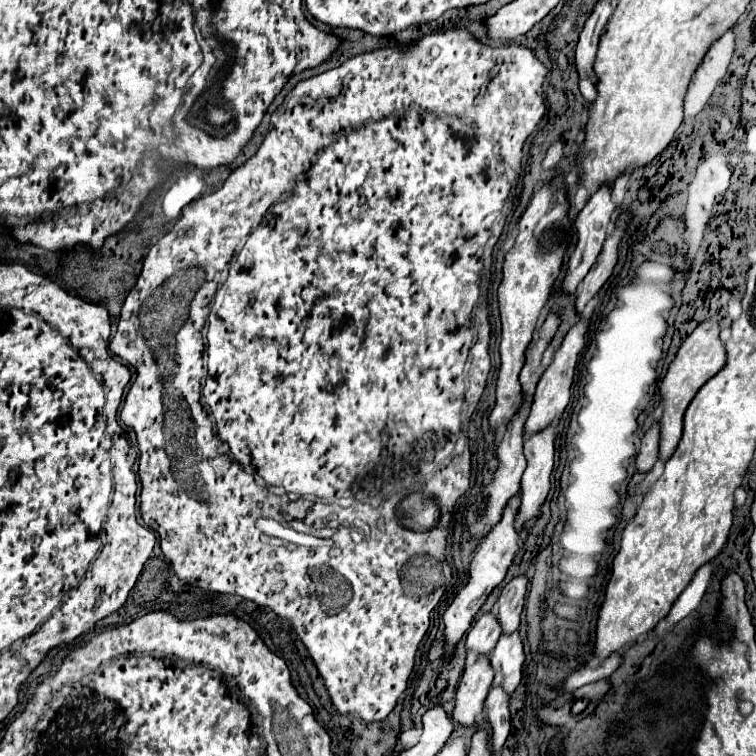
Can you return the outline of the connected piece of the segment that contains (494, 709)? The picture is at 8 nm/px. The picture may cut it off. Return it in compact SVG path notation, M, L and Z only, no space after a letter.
M493 687L485 701L487 721L491 725L491 747L493 751L501 751L505 739L511 733L511 713L509 713L509 695L503 687Z

